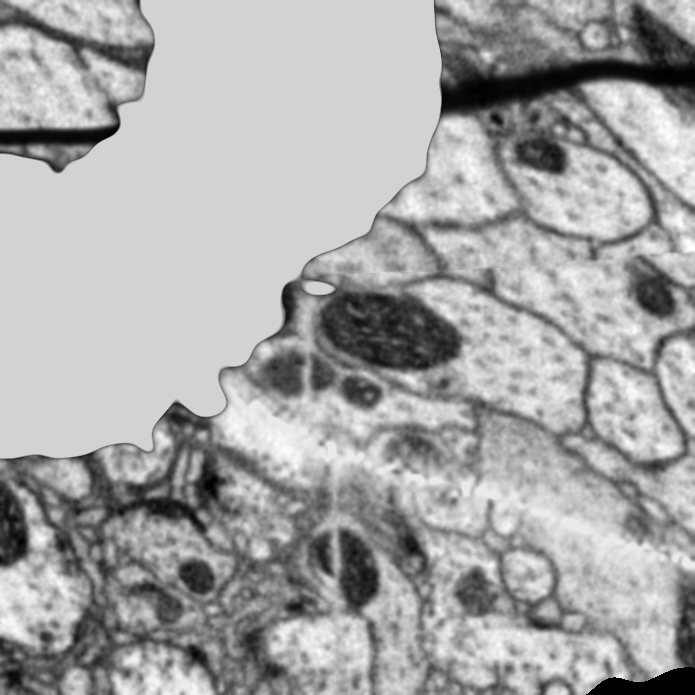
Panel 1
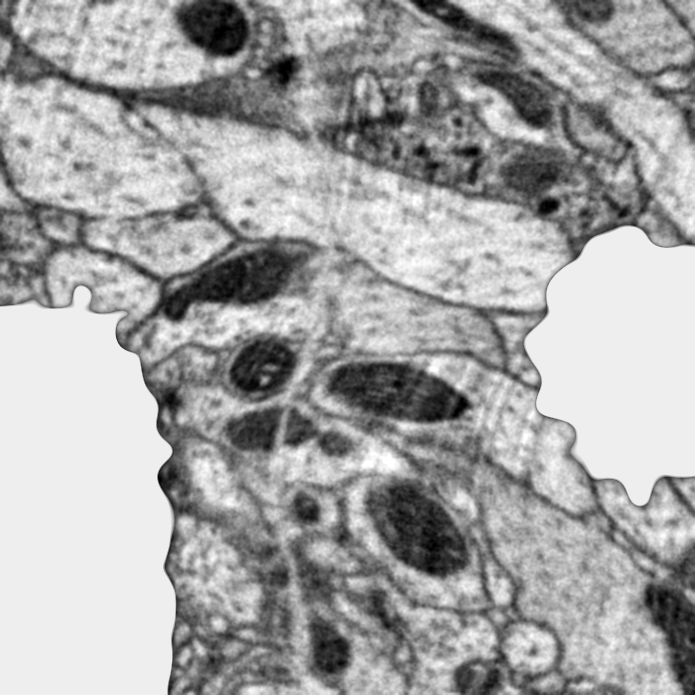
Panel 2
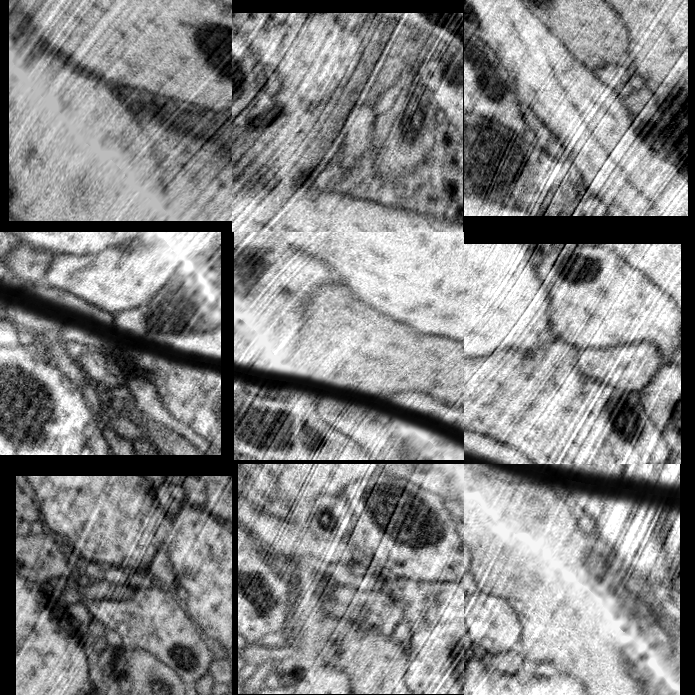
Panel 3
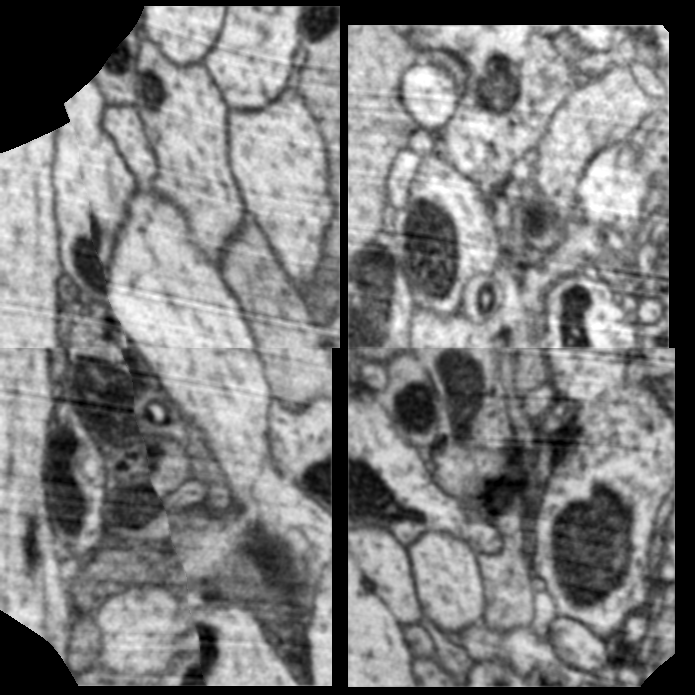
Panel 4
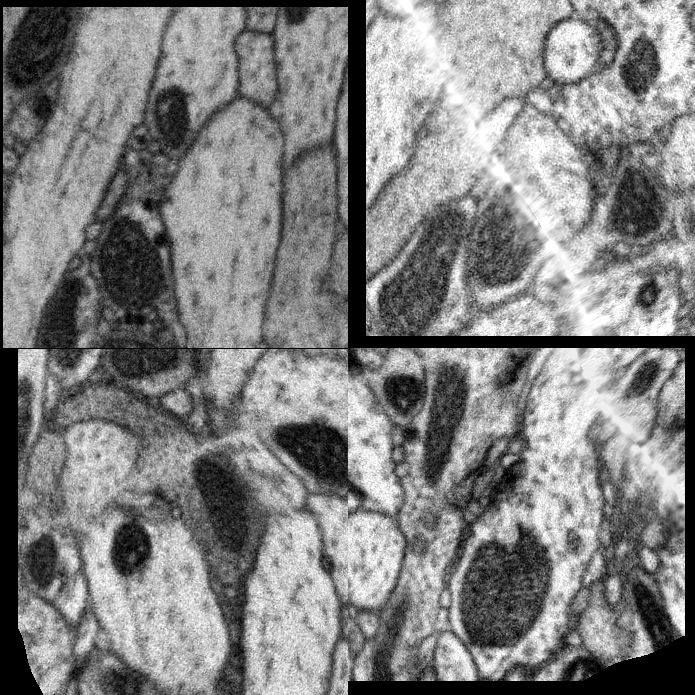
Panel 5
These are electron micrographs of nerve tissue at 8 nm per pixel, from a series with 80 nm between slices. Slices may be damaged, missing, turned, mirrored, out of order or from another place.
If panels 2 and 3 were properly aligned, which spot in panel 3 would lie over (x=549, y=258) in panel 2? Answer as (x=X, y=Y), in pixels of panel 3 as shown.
(x=503, y=286)

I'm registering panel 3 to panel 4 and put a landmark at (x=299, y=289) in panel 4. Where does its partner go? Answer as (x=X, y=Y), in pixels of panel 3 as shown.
(x=414, y=399)

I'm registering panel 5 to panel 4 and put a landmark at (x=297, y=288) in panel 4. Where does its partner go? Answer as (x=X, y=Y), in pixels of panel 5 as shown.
(x=333, y=246)

